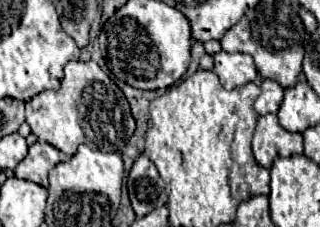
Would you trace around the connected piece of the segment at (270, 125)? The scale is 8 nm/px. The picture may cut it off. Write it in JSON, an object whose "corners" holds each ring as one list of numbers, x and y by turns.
{"corners":[[268,113,258,117,258,125,254,129,252,139,252,151,258,165,270,169,276,157,290,157,302,153,302,135,282,129,278,117]]}

